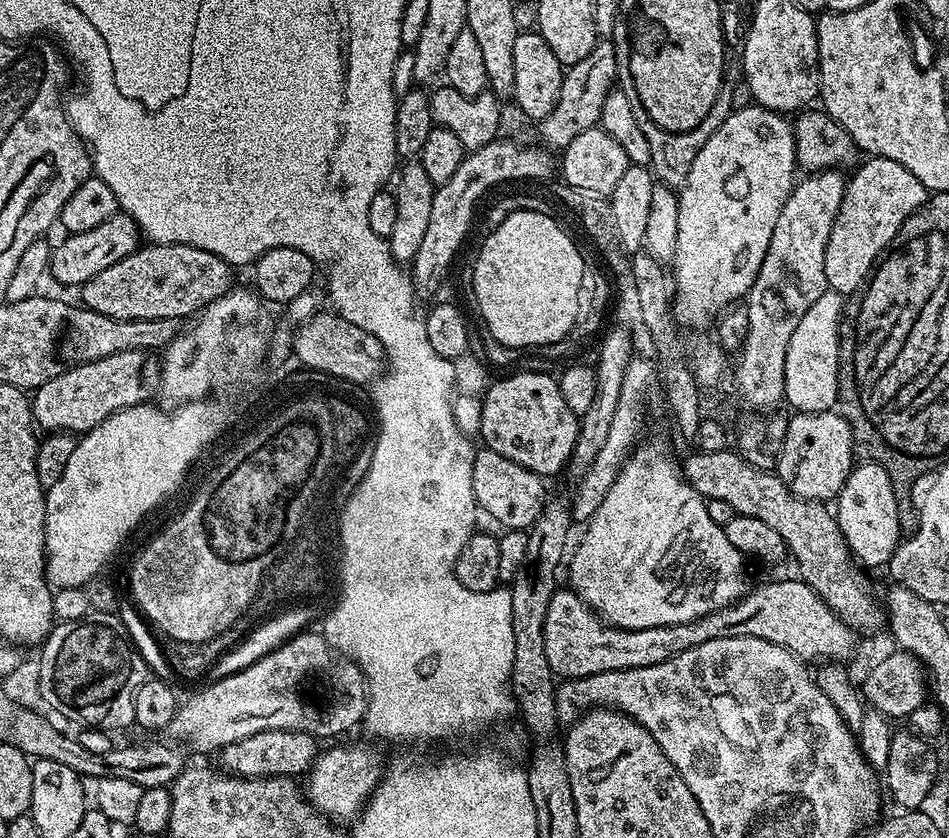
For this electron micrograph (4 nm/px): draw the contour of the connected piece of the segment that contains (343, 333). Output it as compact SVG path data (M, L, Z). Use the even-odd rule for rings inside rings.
M332 310L327 311L317 311L314 316L295 329L296 337L290 340L290 348L295 359L297 356L304 363L301 365L305 369L325 372L348 380L352 384L371 385L386 368L382 342L378 342L378 338L374 338L372 332L362 330L362 326L350 322L347 316L339 315Z

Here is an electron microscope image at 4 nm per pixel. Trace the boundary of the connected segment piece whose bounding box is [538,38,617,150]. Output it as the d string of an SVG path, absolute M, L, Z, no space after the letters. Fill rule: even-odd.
M604 38L596 43L594 50L582 58L582 62L571 65L564 73L562 90L558 94L558 102L546 118L539 121L540 136L545 145L552 150L563 150L574 142L574 137L582 134L582 130L590 130L600 123L602 102L614 91L616 79L616 46L611 39Z

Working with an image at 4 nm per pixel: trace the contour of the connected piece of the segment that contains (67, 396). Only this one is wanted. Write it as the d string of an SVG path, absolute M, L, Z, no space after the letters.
M126 350L67 368L31 393L33 421L48 434L83 434L118 410L149 403L159 391L160 366L148 356L151 355L147 351Z

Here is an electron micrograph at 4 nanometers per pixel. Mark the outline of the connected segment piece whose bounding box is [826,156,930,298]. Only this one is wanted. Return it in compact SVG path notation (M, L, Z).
M881 156L865 161L853 176L847 177L842 206L838 206L830 242L826 242L826 282L831 291L845 298L863 289L876 261L883 256L894 234L898 234L902 222L919 210L930 195L906 166L898 166L898 162Z

